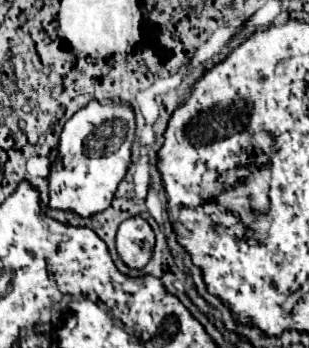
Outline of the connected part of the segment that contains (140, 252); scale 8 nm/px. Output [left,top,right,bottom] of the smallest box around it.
[116,218,154,268]

